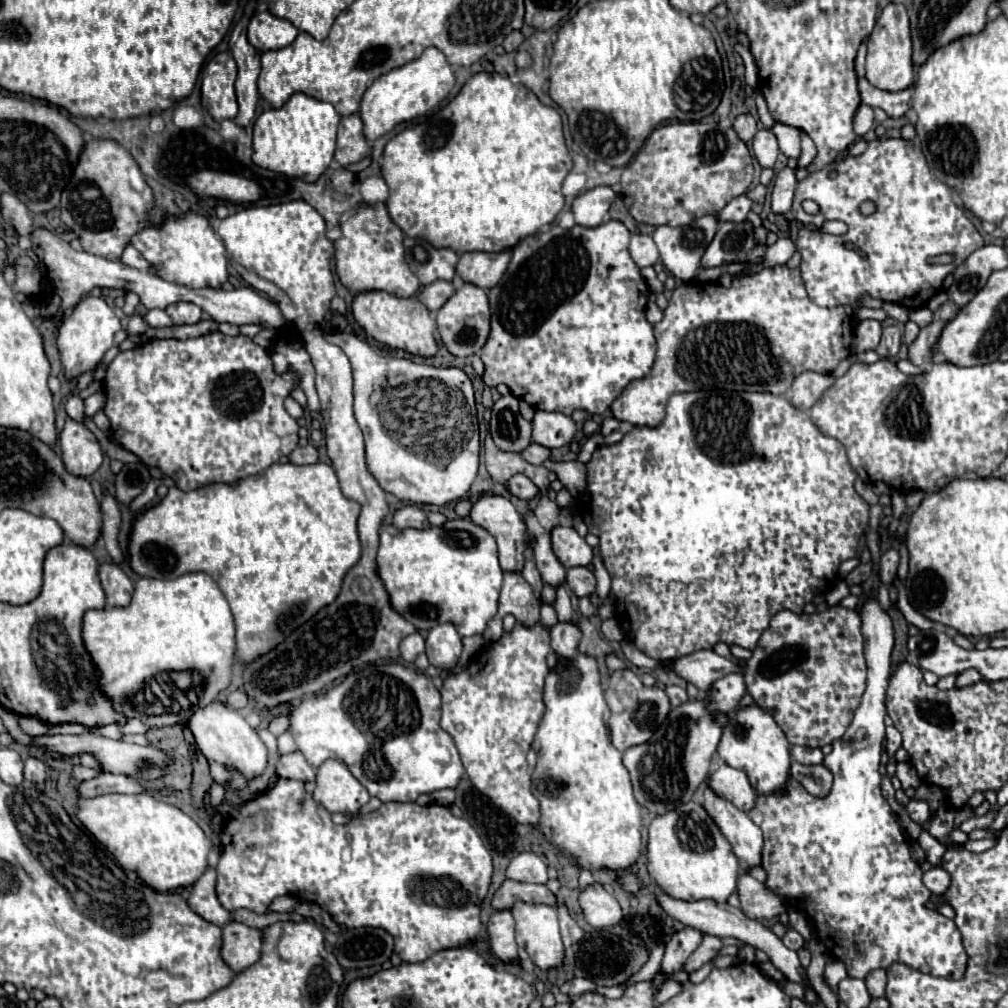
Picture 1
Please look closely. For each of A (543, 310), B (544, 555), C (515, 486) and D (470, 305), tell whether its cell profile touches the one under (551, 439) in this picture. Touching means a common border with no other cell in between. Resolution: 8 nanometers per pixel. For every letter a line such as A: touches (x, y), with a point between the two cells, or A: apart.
A: touches (554, 411)
B: apart
C: apart
D: apart

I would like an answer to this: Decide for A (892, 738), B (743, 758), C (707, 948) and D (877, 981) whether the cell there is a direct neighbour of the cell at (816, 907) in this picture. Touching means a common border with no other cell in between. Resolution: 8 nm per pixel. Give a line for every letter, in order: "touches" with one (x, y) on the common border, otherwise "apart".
A: touches (884, 736)
B: touches (776, 792)
C: apart
D: touches (873, 969)

